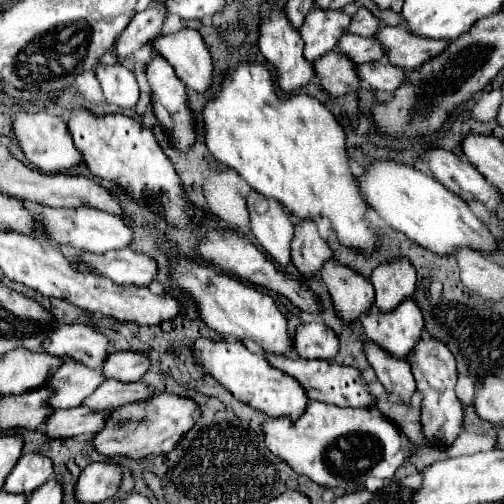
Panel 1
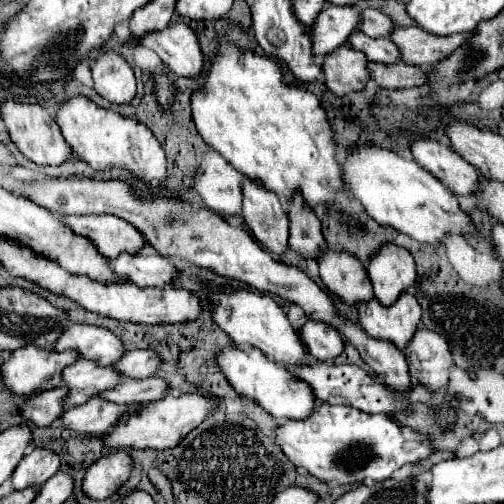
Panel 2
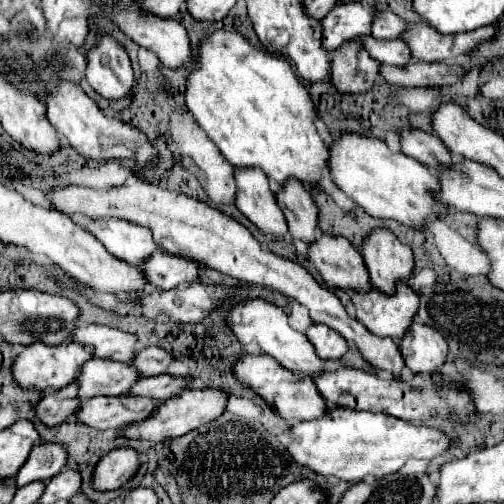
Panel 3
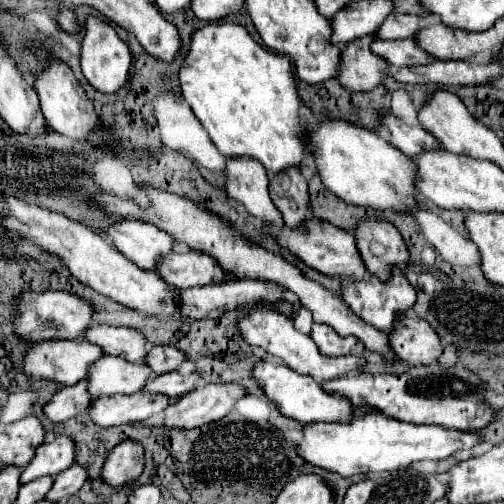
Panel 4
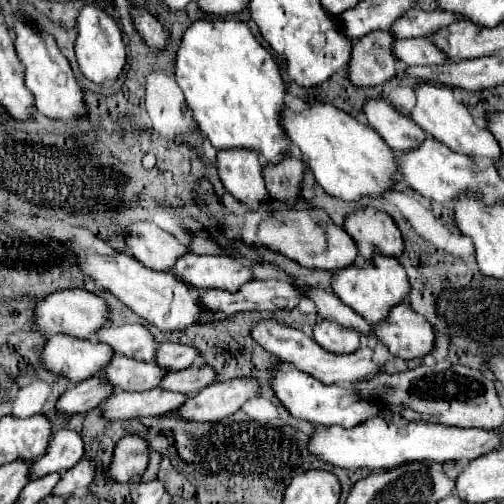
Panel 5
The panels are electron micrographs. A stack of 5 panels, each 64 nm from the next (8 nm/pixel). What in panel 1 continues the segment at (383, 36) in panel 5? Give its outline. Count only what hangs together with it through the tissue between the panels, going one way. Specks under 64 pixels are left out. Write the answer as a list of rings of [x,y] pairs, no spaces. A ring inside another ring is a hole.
[[[338,50],[328,52],[324,58],[316,60],[314,64],[316,74],[320,76],[320,84],[322,88],[330,94],[330,96],[342,96],[342,94],[350,94],[358,90],[358,66],[344,56]]]

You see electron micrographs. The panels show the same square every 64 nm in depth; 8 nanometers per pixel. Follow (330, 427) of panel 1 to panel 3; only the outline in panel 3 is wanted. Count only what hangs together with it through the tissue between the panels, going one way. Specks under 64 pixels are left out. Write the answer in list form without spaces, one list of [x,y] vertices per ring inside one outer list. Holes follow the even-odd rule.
[[[332,408],[328,416],[298,422],[292,426],[294,440],[288,450],[296,462],[308,466],[310,470],[334,476],[348,482],[360,482],[366,476],[386,476],[398,472],[410,458],[432,460],[442,456],[452,440],[448,434],[430,426],[414,426],[392,416],[380,416],[374,412],[356,412],[348,408]]]

